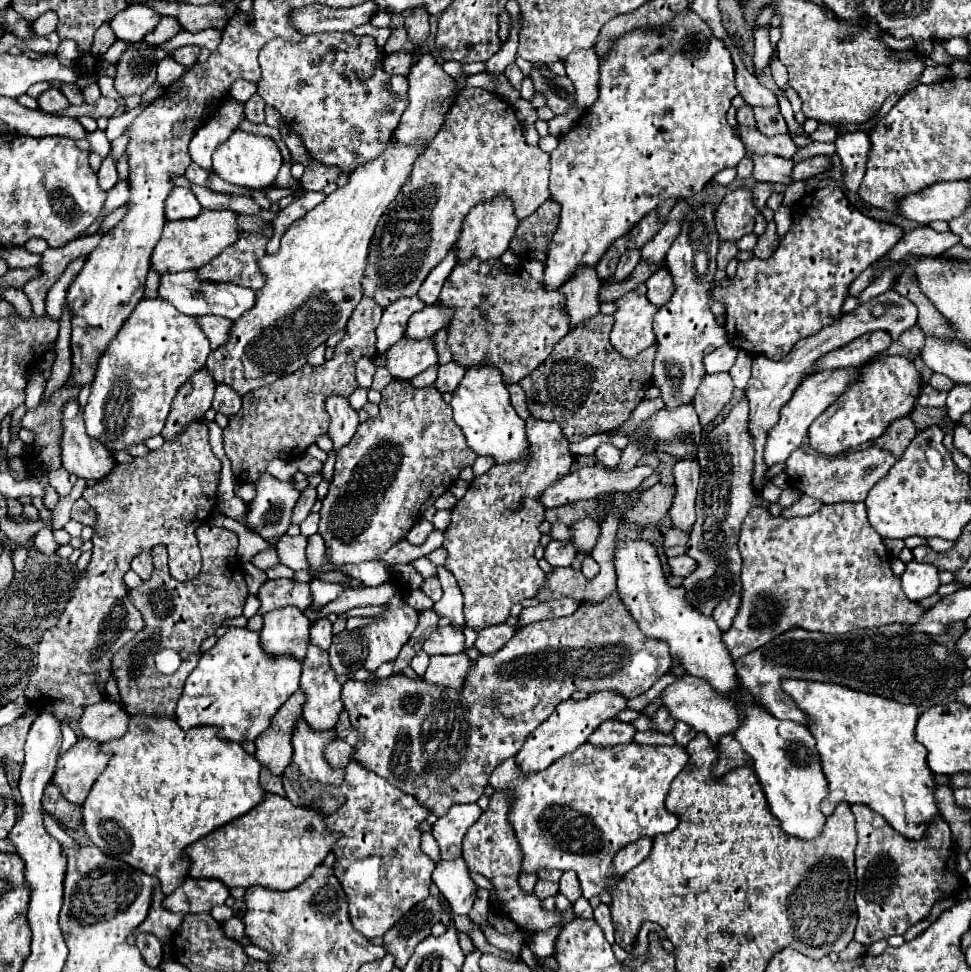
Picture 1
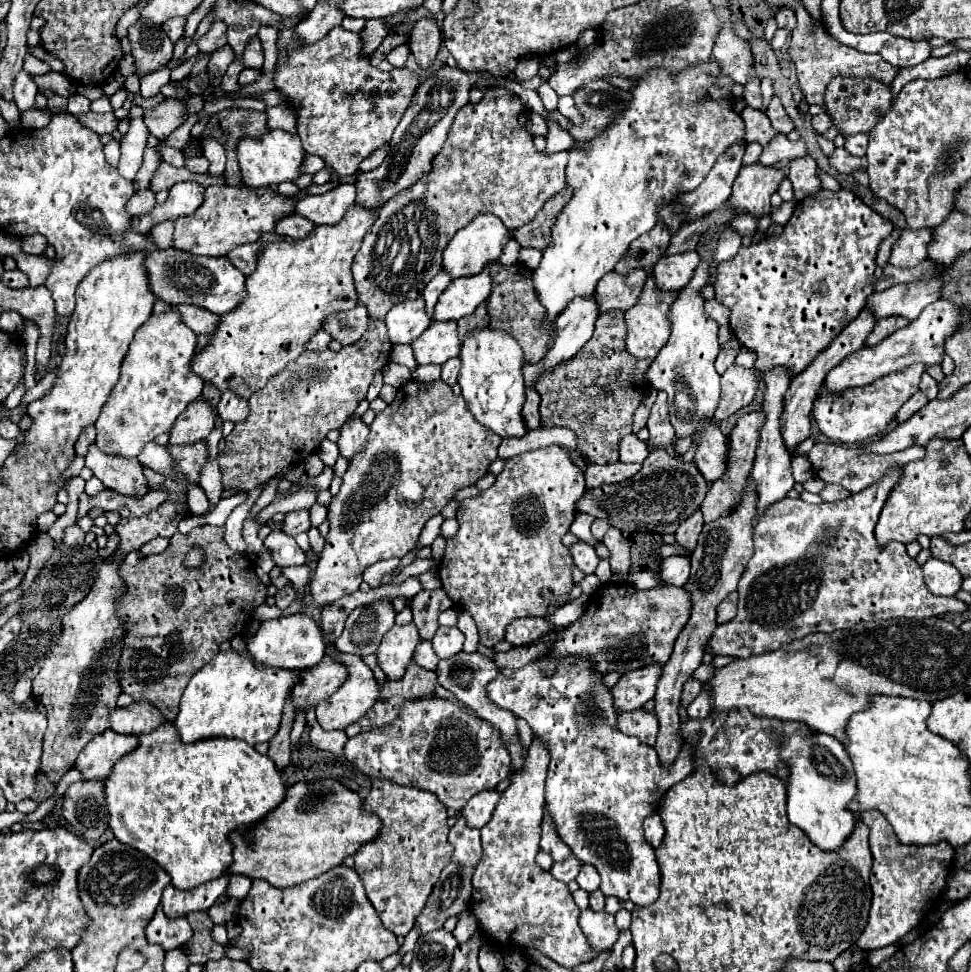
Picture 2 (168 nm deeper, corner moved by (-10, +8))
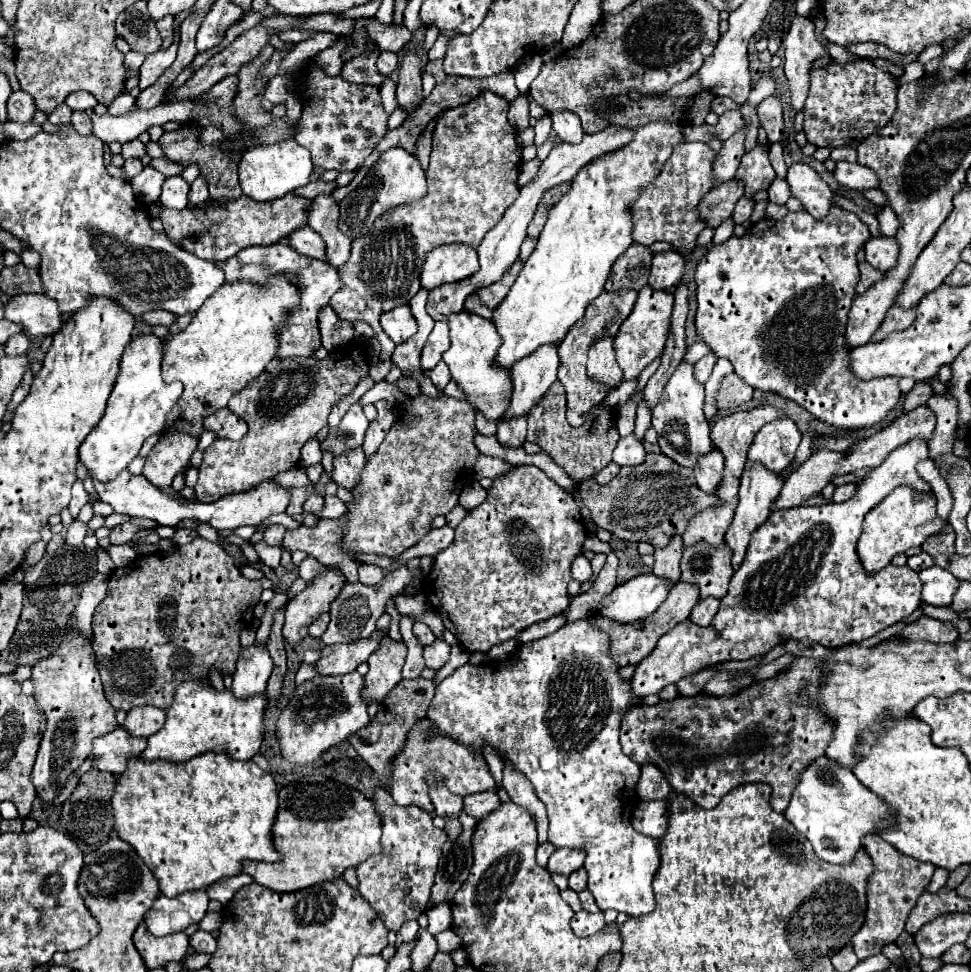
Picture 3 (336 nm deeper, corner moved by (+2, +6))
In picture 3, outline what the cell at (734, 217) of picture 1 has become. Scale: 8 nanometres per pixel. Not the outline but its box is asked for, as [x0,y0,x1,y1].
[736,144,776,196]

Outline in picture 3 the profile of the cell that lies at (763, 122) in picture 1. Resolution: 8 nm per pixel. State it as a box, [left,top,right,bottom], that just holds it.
[758,96,784,142]

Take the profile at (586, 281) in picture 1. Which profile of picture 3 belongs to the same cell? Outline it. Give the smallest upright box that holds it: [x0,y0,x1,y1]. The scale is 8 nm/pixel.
[500,346,558,420]

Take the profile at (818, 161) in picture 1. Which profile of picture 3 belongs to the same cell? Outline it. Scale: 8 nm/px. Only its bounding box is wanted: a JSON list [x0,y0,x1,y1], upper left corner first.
[834,162,880,190]

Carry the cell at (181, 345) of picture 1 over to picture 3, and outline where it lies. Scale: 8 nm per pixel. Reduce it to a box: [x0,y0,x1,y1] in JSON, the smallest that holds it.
[80,334,182,482]

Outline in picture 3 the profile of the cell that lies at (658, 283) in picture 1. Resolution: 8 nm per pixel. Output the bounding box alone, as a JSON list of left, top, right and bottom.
[648,250,684,290]

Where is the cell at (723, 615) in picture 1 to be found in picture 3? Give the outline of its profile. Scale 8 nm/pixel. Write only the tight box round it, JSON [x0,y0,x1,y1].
[690,596,720,626]

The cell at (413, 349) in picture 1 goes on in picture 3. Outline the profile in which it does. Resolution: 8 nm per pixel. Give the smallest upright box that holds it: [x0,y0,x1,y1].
[422,322,450,370]

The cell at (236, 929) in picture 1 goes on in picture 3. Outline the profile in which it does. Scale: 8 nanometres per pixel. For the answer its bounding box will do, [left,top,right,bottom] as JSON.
[190,930,216,954]

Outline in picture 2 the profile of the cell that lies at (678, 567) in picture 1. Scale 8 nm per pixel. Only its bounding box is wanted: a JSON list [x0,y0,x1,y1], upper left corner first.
[660,556,690,586]

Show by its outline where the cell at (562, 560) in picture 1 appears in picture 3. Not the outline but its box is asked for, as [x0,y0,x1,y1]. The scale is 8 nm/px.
[572,556,592,582]

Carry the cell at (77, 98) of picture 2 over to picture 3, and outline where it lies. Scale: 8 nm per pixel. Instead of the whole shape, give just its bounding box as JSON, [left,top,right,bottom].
[72,112,92,136]

